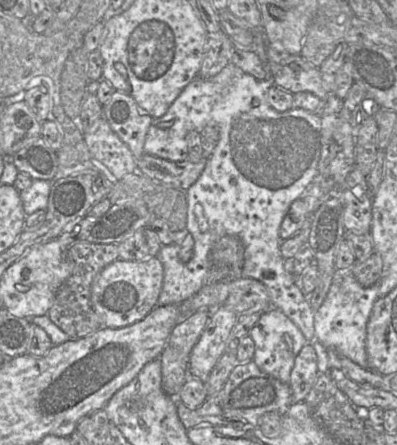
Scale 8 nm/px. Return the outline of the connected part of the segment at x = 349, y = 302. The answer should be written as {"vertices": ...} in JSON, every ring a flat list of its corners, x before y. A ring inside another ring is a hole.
{"vertices":[[335,269,335,279,328,294,319,309,314,312,316,339,327,349,349,358,363,368,367,368,367,324,373,306,379,298,378,283,365,288,357,282,349,270,338,272]]}

